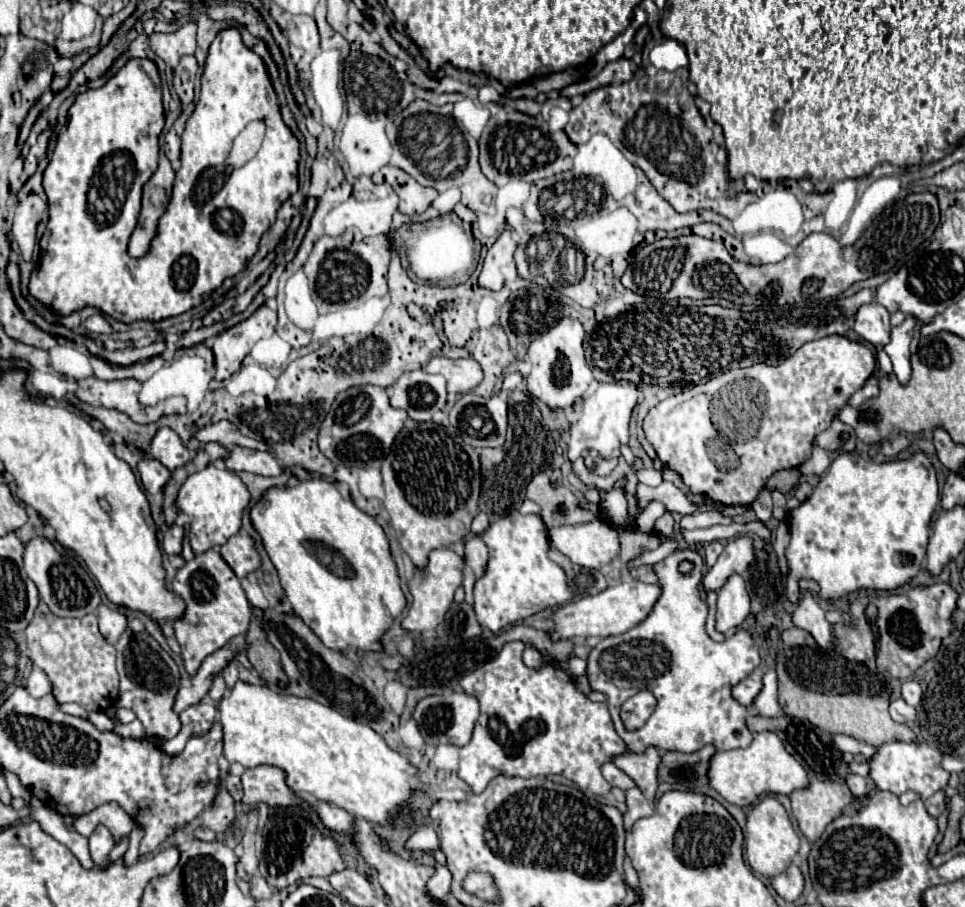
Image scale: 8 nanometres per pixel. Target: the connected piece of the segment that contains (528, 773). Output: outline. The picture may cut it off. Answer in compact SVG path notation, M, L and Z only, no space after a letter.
M506 642L502 652L494 660L486 662L460 680L464 692L480 702L480 718L476 722L472 740L460 748L458 776L474 792L482 792L498 774L522 778L562 774L576 782L580 790L606 796L610 792L610 784L602 778L600 766L626 750L626 744L614 730L608 706L604 702L592 702L588 696L584 696L576 688L574 680L556 664L546 664L540 670L528 668L522 662L522 650L522 642Z

